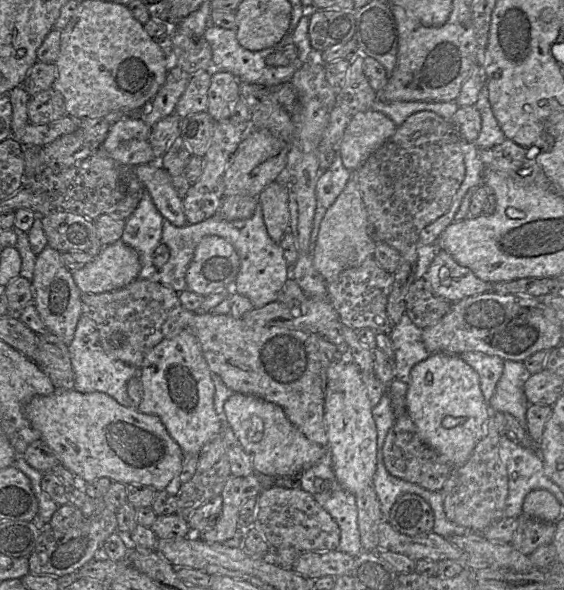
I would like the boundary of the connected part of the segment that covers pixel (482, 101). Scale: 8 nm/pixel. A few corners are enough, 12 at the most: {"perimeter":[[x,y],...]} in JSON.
{"perimeter":[[486,85],[474,106],[481,131],[479,150],[501,144],[506,137],[493,114]]}

